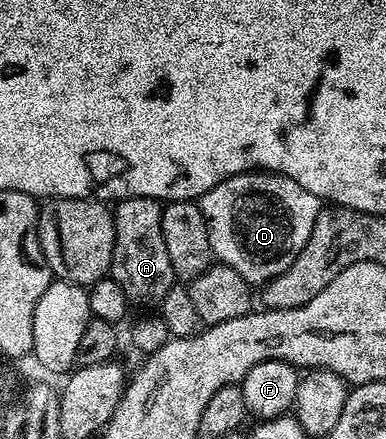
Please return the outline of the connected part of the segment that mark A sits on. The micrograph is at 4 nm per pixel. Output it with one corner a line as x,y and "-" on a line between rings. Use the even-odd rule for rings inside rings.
122,198
115,203
114,217
116,223
114,224
114,252
112,253
112,268
110,271
110,277
114,279
122,288
122,292
126,292
129,303
133,307
136,306
152,306
152,308
159,307
160,301
166,296
166,292
170,292
170,288
177,285
178,279
174,268
170,264
170,255
166,253
166,239
162,236
162,206
155,198

